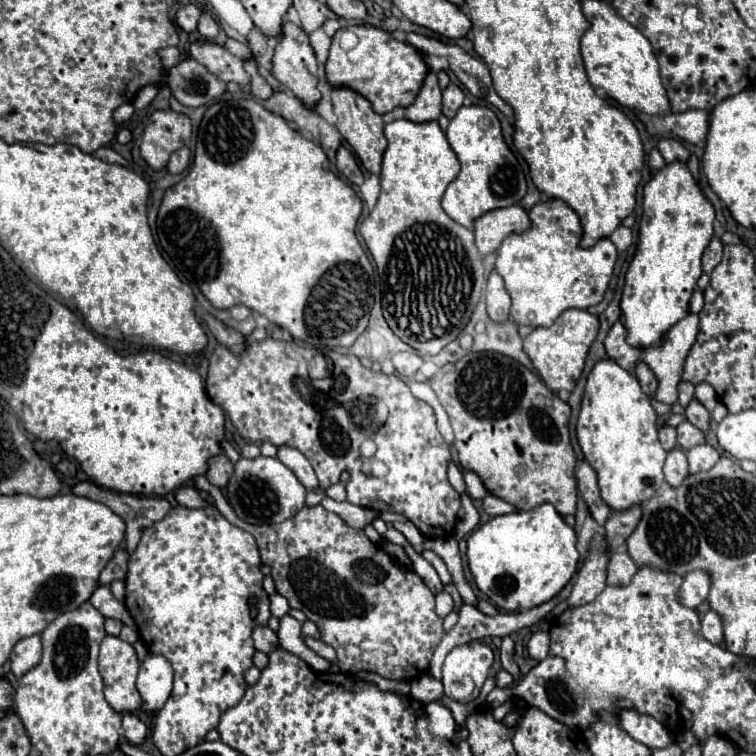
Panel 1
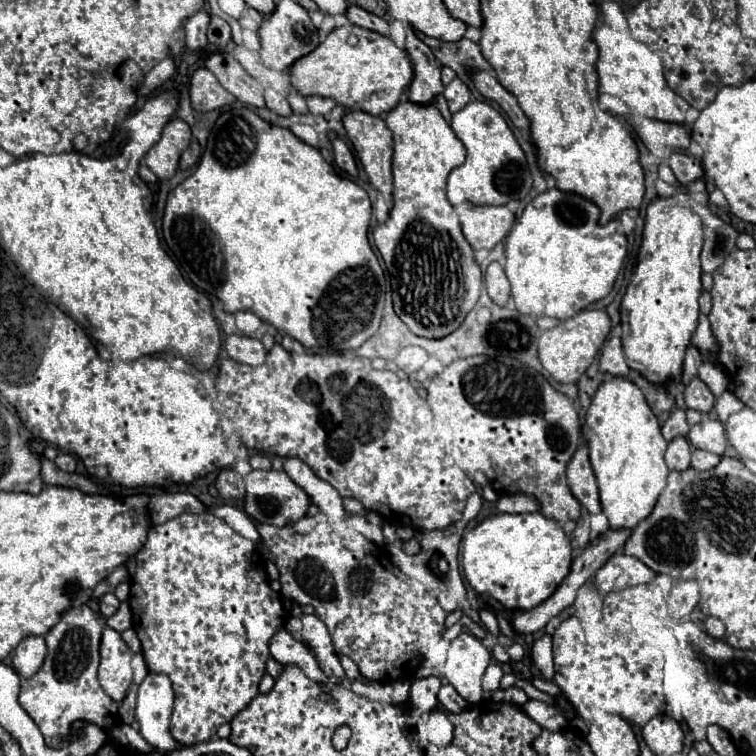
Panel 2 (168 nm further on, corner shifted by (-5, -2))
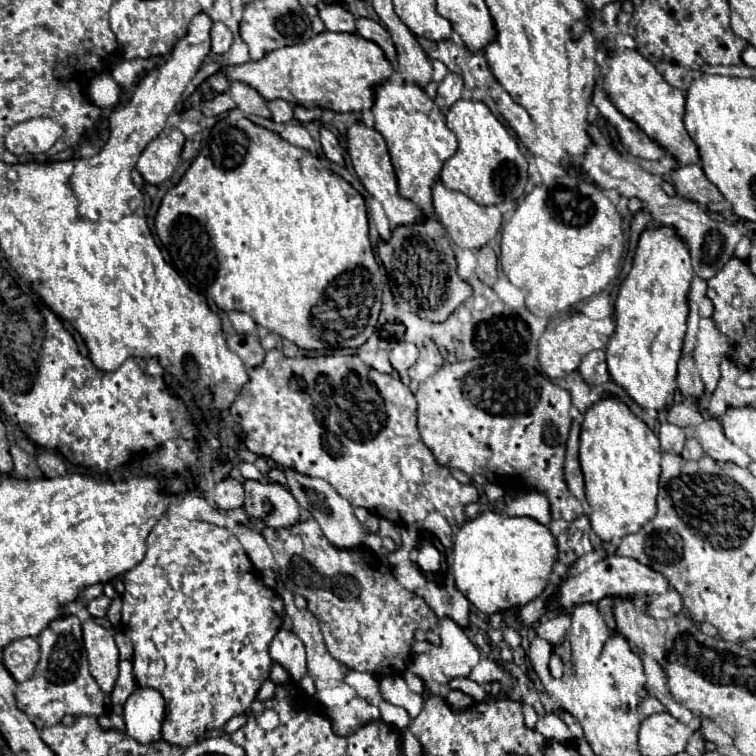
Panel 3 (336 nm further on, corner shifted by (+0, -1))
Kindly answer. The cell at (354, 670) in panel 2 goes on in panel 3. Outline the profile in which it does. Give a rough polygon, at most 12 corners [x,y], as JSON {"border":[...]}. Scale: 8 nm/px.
{"border":[[346,672],[344,682],[358,696],[376,704],[378,682],[370,672]]}

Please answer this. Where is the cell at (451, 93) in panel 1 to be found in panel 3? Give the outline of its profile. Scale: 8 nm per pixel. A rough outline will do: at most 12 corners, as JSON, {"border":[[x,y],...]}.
{"border":[[448,72],[434,98],[442,114],[462,98],[464,82]]}

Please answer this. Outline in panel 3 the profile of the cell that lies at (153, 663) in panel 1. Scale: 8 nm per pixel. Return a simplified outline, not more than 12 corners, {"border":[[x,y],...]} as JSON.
{"border":[[138,688],[124,702],[126,734],[140,744],[162,736],[164,700]]}

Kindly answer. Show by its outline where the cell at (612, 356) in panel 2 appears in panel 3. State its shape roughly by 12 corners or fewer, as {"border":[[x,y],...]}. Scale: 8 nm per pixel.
{"border":[[592,350],[582,360],[586,384],[610,382],[606,352]]}

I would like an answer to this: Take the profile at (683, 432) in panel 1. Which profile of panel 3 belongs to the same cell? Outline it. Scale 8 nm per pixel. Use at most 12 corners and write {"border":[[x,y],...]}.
{"border":[[716,418],[696,428],[704,454],[746,468],[750,458],[722,432]]}

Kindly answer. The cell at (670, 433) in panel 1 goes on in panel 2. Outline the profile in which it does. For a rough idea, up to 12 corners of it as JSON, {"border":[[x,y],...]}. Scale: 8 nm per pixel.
{"border":[[675,409],[663,425],[663,437],[671,441],[687,435],[685,411]]}

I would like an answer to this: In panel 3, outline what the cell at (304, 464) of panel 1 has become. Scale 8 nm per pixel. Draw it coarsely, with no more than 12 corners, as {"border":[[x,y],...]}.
{"border":[[286,470],[286,488],[326,540],[354,548],[364,530],[326,480]]}

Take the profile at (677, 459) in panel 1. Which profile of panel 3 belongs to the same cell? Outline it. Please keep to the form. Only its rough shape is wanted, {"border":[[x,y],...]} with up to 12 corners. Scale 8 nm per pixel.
{"border":[[664,422],[658,440],[664,452],[680,454],[686,432]]}

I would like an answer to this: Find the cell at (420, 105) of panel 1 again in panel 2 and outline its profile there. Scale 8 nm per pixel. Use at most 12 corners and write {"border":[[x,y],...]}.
{"border":[[409,23],[405,51],[413,65],[409,99],[431,103],[443,91],[431,49]]}

